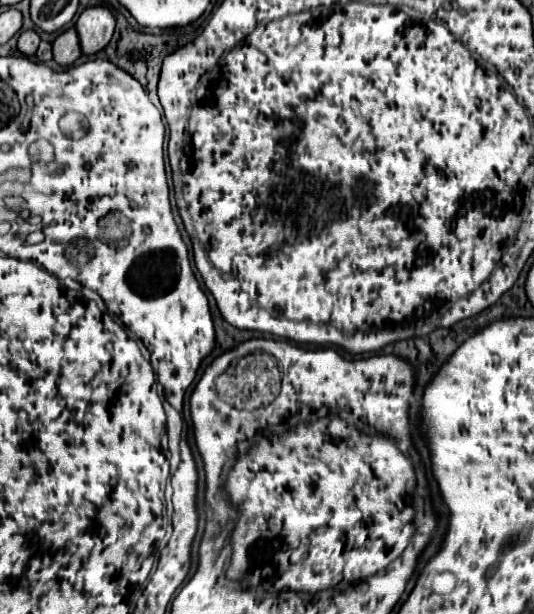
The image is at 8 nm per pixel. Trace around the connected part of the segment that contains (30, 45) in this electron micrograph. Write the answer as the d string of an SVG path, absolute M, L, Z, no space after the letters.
M30 29L30 31L22 31L20 39L18 39L18 49L28 55L28 57L34 57L36 51L38 51L38 45L40 45L40 35Z

